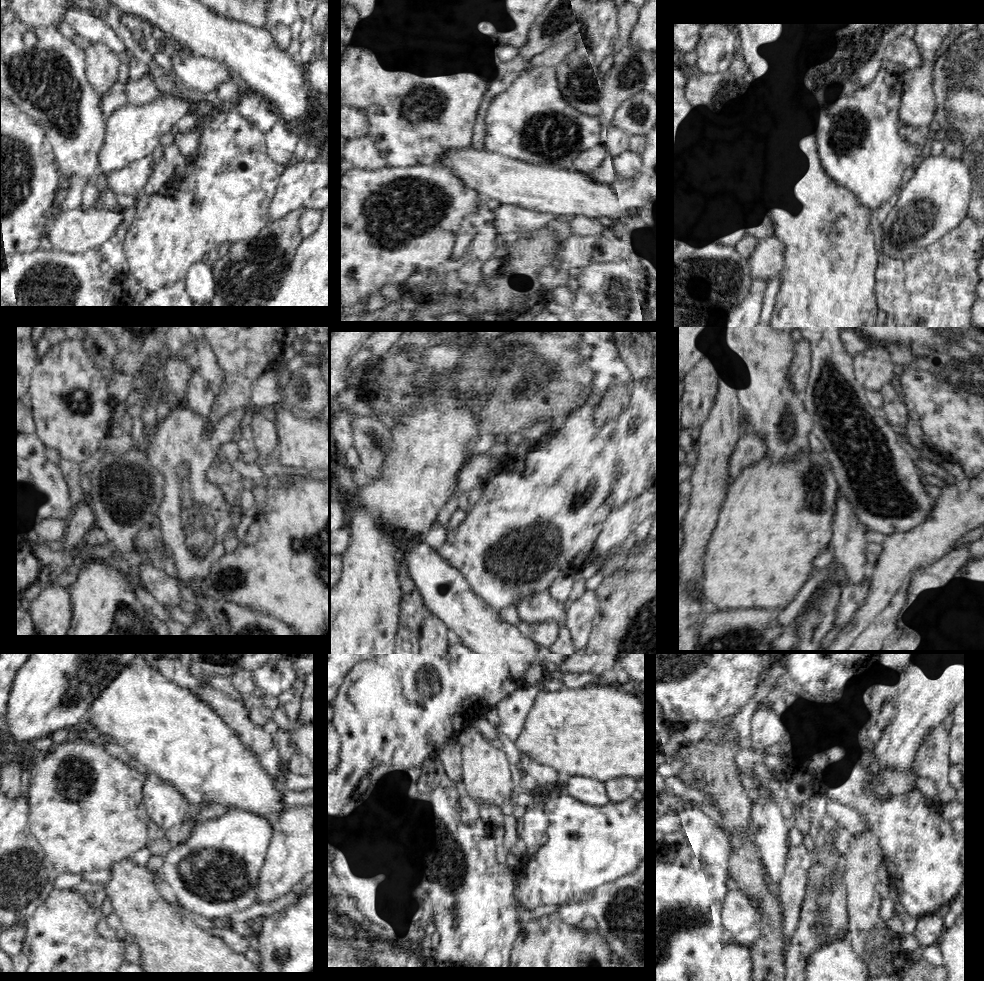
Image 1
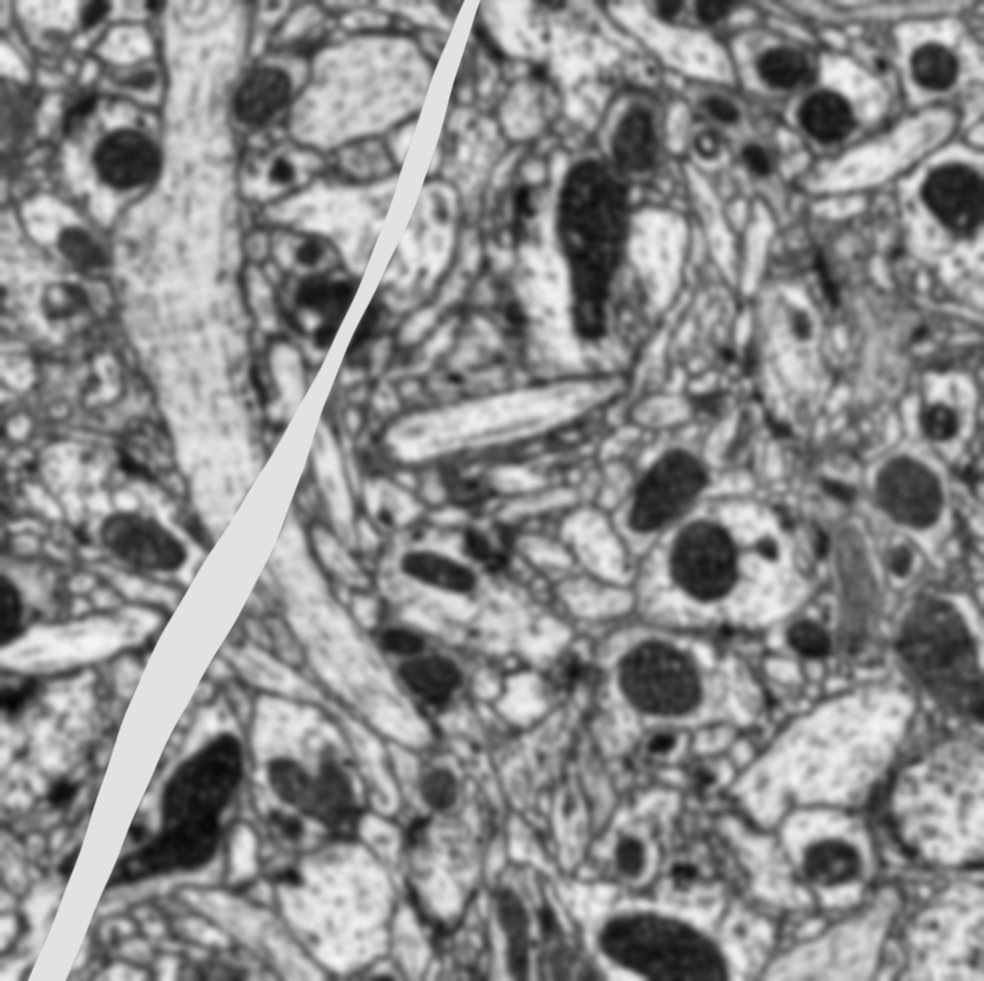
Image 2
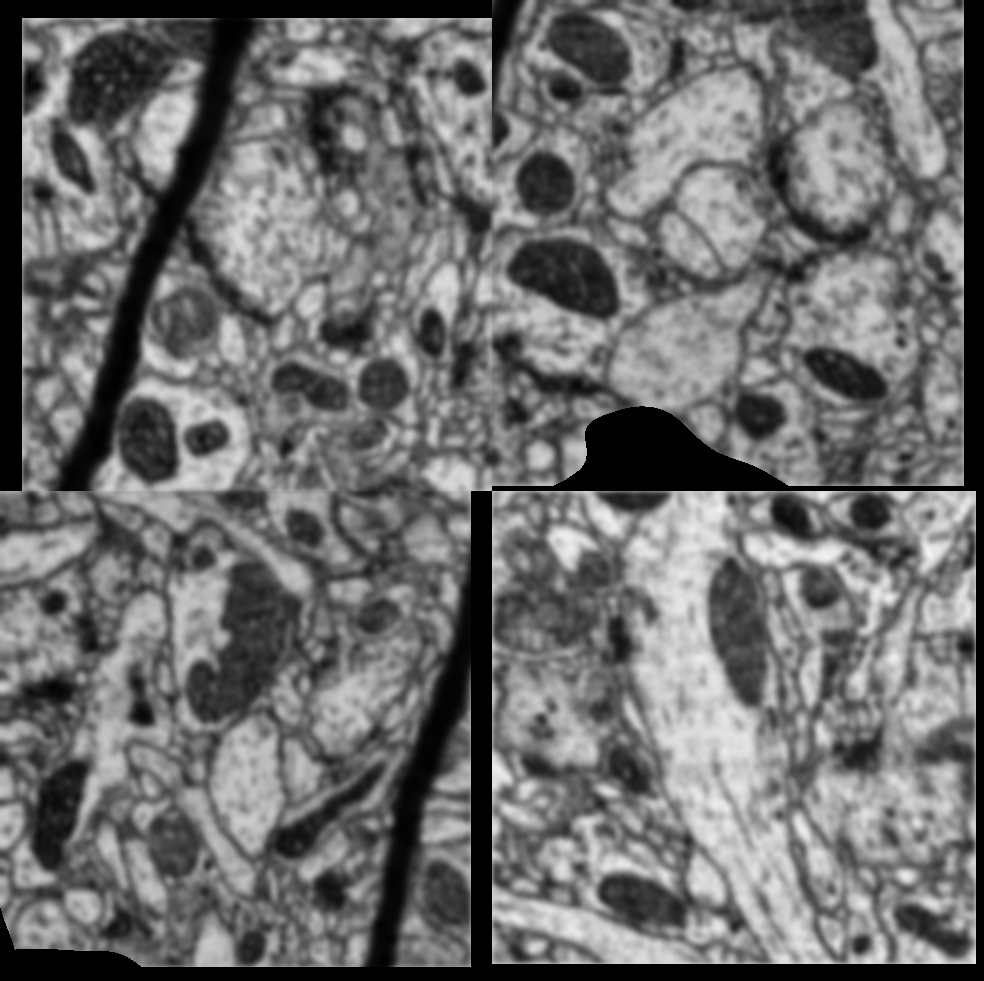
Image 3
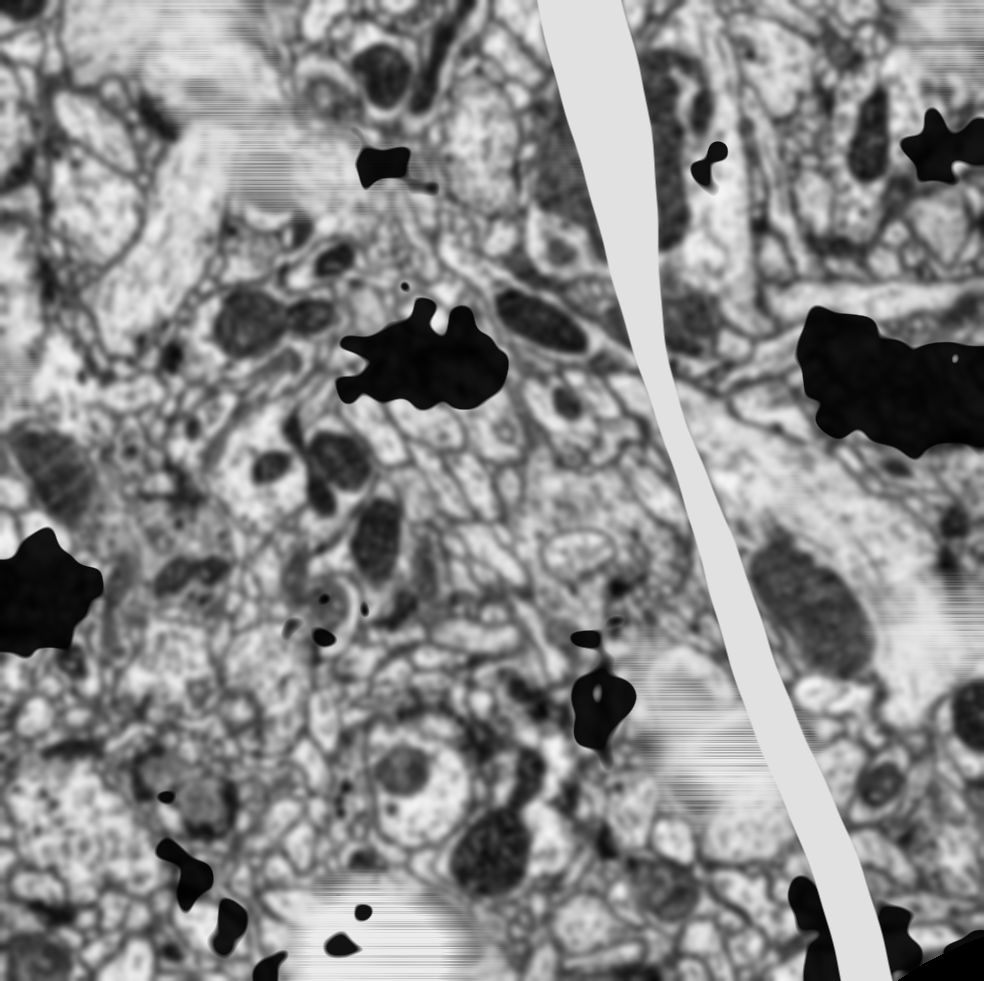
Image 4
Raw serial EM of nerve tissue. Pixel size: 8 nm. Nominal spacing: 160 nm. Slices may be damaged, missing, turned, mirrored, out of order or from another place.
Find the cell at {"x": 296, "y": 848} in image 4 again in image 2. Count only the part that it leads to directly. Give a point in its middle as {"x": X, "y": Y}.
{"x": 753, "y": 265}

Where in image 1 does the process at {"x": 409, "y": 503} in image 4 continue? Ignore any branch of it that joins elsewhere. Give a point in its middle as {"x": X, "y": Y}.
{"x": 102, "y": 66}

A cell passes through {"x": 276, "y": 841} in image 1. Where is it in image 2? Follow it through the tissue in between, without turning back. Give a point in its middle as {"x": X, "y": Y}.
{"x": 770, "y": 880}

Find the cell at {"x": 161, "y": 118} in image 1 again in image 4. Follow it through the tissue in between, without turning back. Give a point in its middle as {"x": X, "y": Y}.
{"x": 364, "y": 411}

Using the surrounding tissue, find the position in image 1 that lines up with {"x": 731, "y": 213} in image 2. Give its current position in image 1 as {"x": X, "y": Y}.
{"x": 638, "y": 171}

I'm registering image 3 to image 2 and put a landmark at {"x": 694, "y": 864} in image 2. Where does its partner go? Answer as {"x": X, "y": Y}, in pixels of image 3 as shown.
{"x": 606, "y": 196}

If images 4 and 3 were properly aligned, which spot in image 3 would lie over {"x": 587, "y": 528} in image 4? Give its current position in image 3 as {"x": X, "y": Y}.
{"x": 886, "y": 812}

